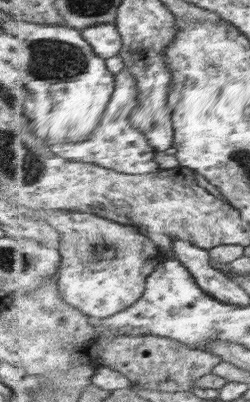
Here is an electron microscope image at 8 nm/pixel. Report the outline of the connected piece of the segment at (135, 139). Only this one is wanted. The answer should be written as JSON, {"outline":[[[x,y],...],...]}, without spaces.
{"outline":[[[123,69],[116,74],[117,88],[113,92],[111,104],[107,106],[107,112],[103,114],[103,120],[99,122],[99,128],[93,132],[93,136],[85,142],[63,142],[54,144],[59,157],[71,158],[71,162],[93,163],[115,171],[131,174],[149,174],[160,169],[156,154],[158,151],[151,146],[150,138],[147,138],[141,129],[138,129],[131,120],[131,114],[140,105],[140,86],[137,76],[131,69]]]}

